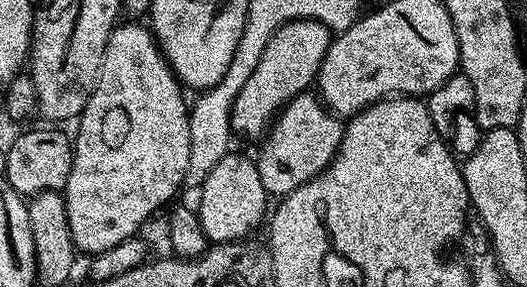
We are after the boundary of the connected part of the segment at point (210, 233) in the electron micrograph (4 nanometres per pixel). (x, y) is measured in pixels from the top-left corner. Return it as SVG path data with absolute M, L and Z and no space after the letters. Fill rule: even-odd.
M229 152L213 167L213 172L205 176L203 185L198 187L199 223L208 243L237 242L246 239L259 225L264 225L269 214L269 195L261 184L261 172L254 157ZM264 217L264 218L263 218Z

